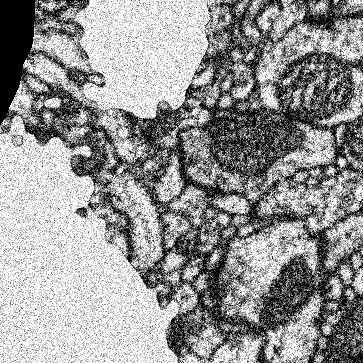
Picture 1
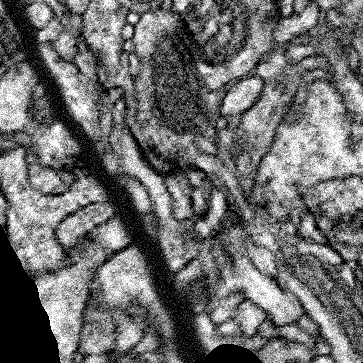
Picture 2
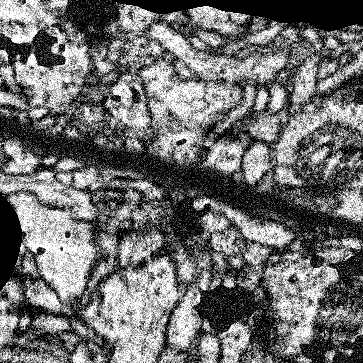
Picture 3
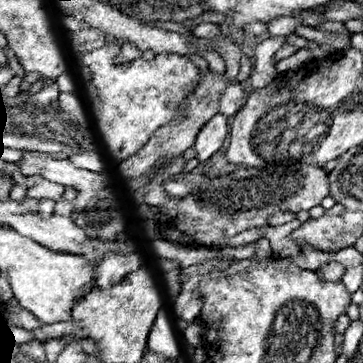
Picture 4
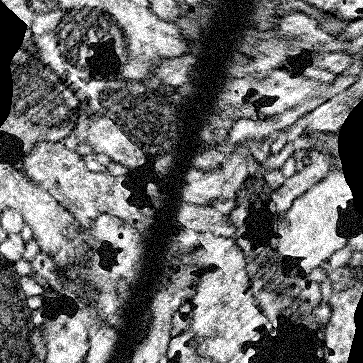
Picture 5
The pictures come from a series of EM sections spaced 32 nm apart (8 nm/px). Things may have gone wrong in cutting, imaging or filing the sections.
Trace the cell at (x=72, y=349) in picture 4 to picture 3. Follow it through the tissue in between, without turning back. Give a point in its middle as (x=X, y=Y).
(x=83, y=355)

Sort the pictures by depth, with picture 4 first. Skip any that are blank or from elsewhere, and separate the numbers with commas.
4, 2, 3, 1, 5

